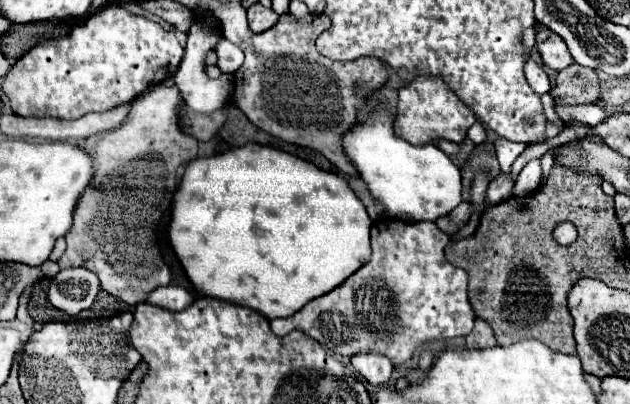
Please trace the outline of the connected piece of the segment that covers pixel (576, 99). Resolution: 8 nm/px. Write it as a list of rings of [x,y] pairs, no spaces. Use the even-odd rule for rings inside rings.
[[[571,64],[559,72],[551,92],[559,104],[593,104],[599,100],[599,78],[591,68]]]

